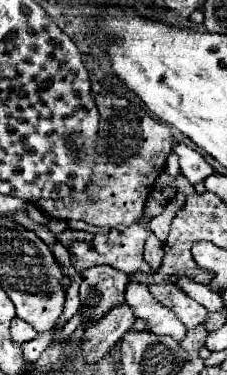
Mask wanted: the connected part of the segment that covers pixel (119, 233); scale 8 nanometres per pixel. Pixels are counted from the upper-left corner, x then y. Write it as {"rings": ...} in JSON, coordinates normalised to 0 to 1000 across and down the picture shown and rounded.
{"rings":[[[489,611],[480,621],[419,627],[410,643],[392,643],[392,648],[330,643],[313,653],[304,675],[313,675],[322,707],[339,723],[366,723],[366,717],[410,712],[410,707],[489,707],[489,712],[533,717],[551,728],[595,728],[595,723],[674,728],[674,717],[630,691],[630,653],[639,653],[656,627],[665,627],[665,611]]]}

